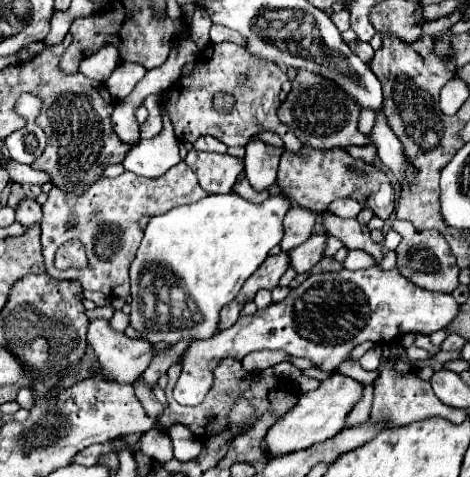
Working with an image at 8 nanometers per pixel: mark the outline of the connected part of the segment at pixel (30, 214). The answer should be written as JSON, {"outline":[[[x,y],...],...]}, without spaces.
{"outline":[[[24,198],[16,206],[16,222],[22,226],[32,226],[34,222],[40,222],[40,204],[34,198]]]}

